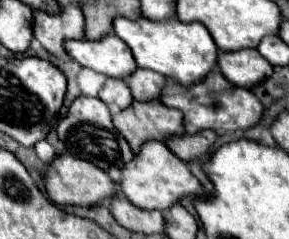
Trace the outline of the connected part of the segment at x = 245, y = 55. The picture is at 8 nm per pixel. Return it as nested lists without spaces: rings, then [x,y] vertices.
[[[243,50],[219,52],[219,70],[231,84],[251,90],[259,80],[267,80],[267,76],[271,76],[273,66],[267,64],[257,50]]]

